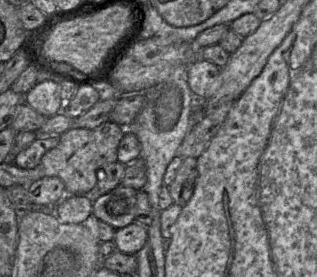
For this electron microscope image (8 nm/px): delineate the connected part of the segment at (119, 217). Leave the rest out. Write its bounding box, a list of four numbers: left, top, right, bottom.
[92,185,137,229]

